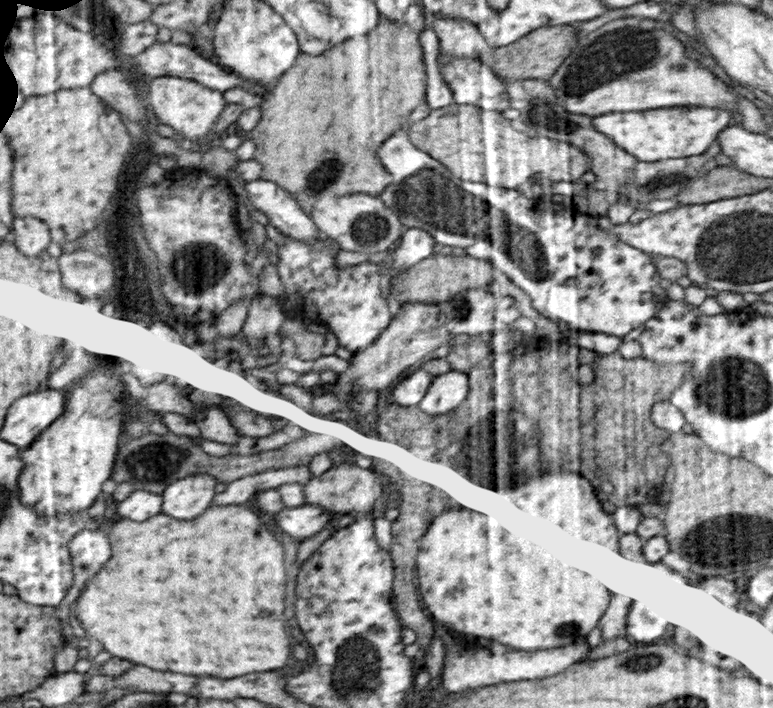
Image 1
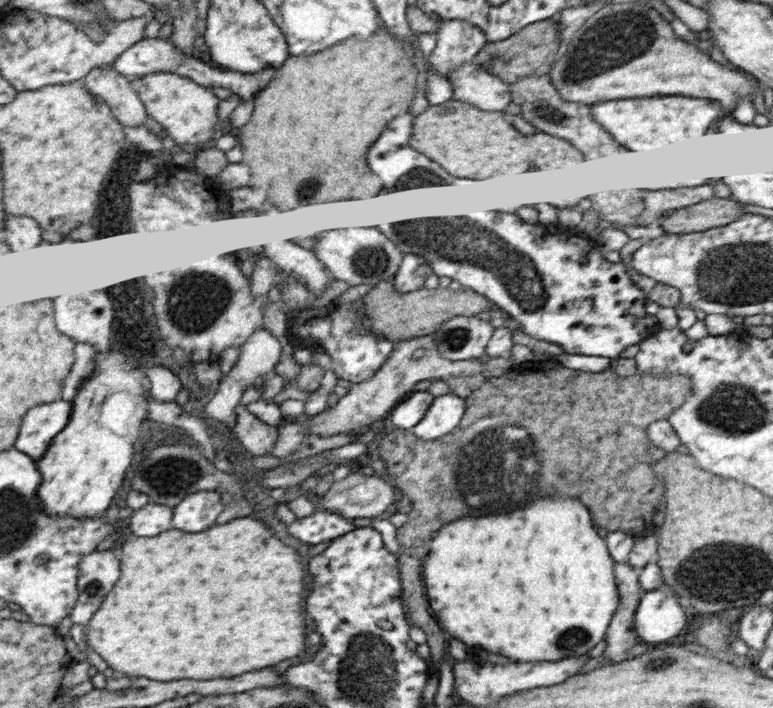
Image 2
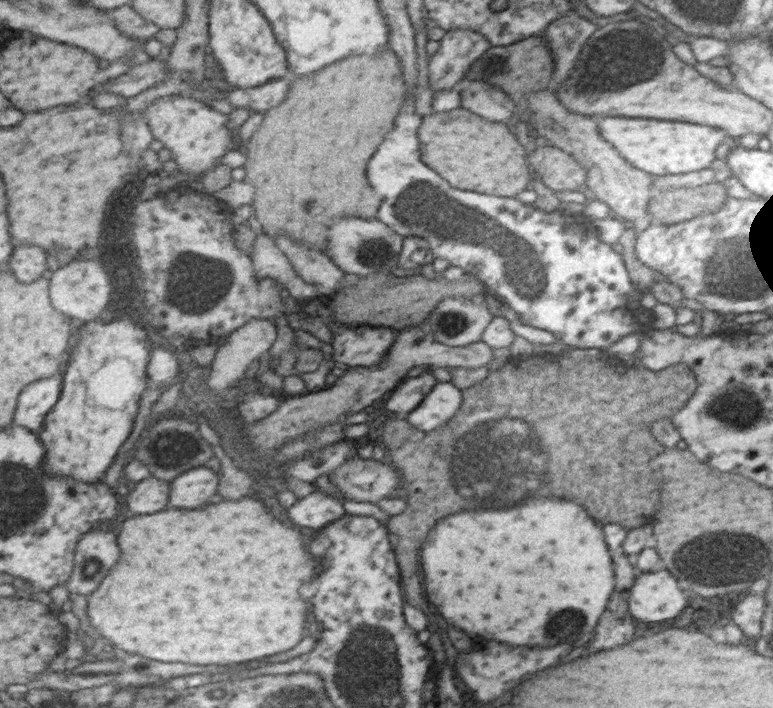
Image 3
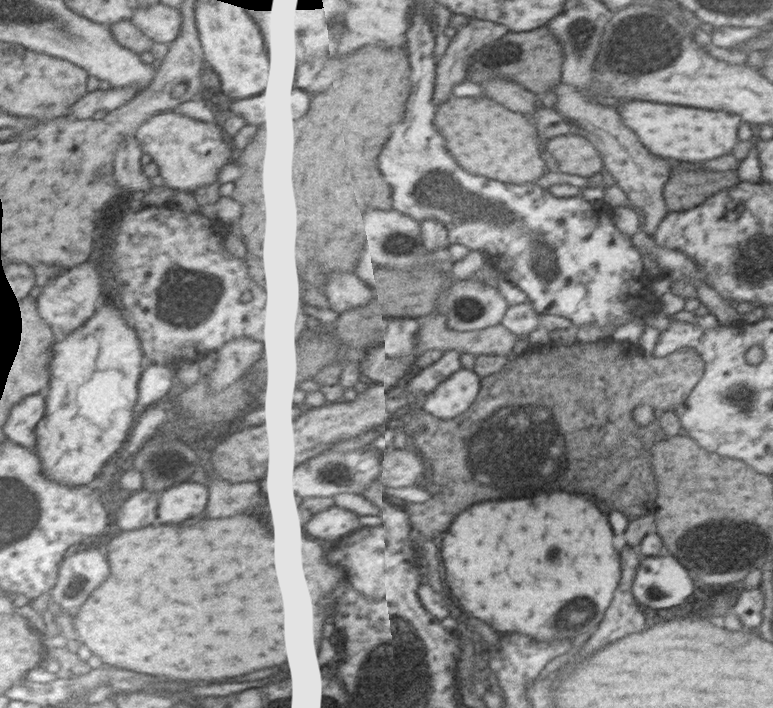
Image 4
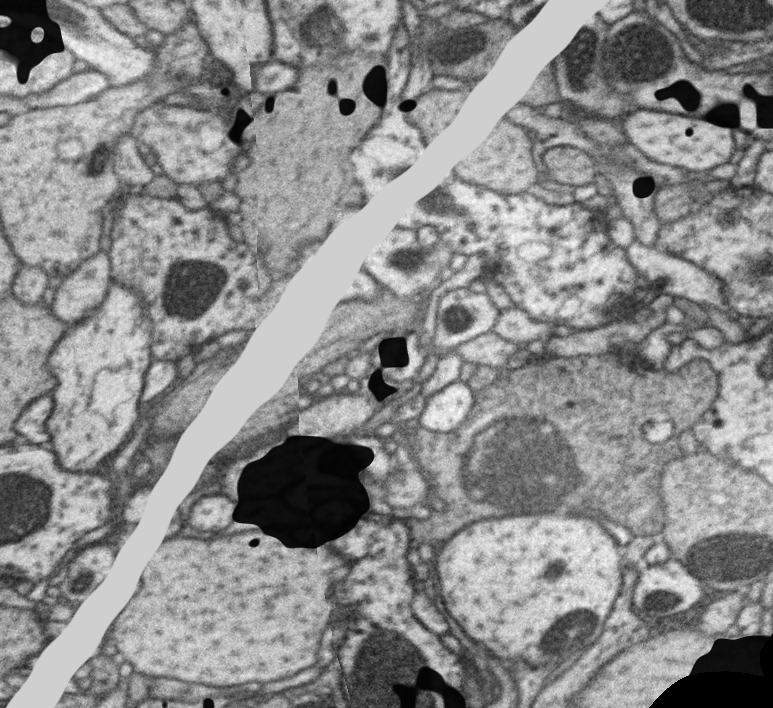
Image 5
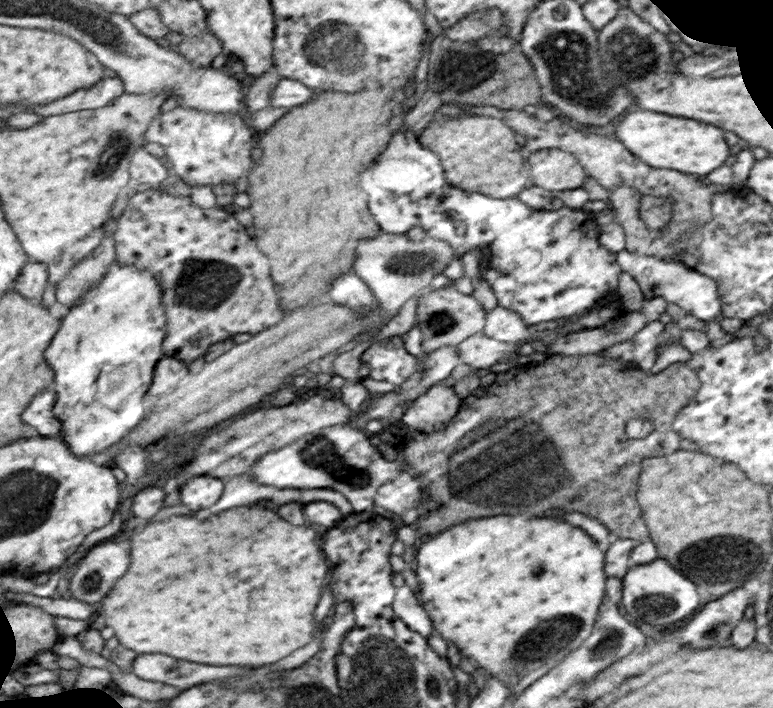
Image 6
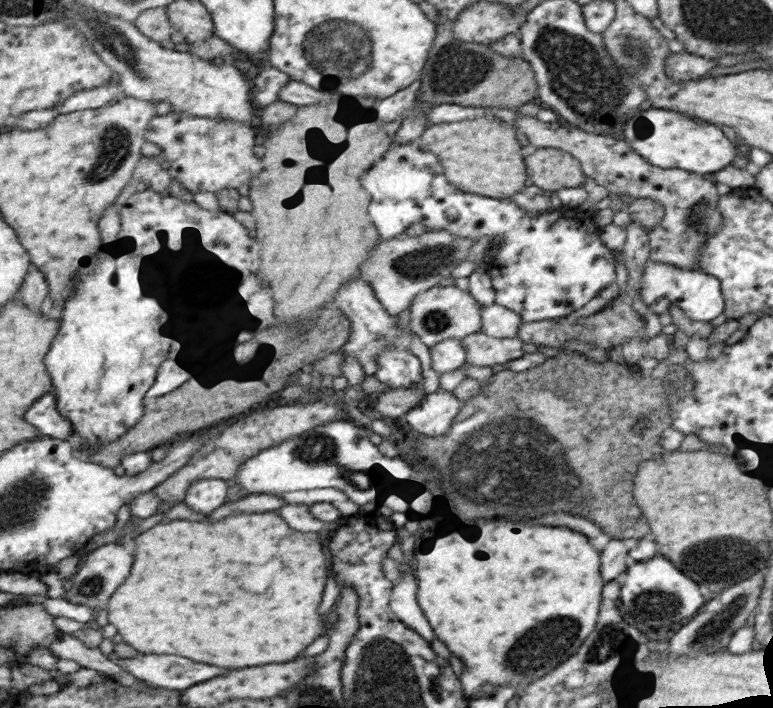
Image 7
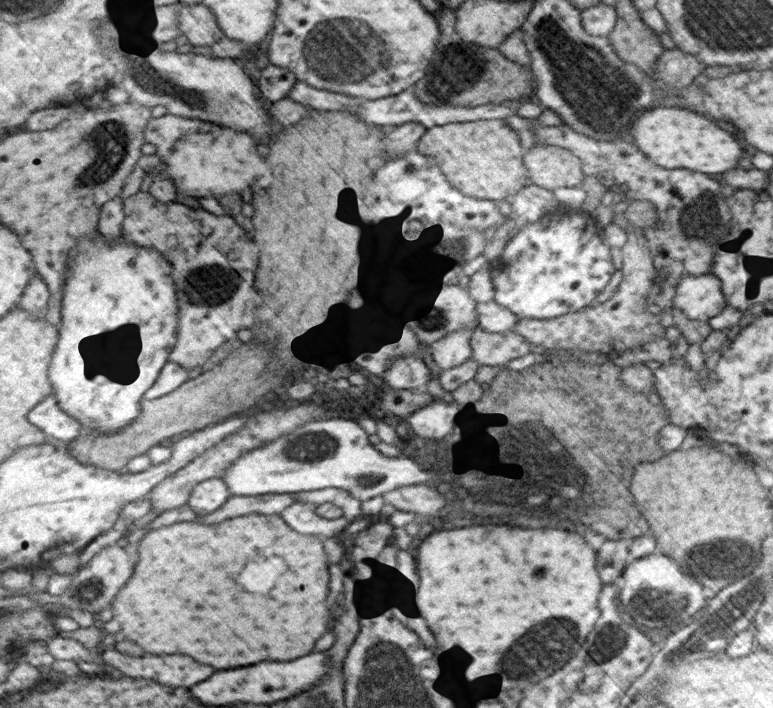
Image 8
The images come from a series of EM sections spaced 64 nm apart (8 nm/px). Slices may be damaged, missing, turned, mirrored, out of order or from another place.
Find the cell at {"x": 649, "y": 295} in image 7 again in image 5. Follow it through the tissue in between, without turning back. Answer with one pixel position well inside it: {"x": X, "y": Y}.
{"x": 667, "y": 273}

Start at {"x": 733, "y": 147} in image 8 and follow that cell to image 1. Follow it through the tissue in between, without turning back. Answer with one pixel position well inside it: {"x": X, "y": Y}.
{"x": 667, "y": 134}

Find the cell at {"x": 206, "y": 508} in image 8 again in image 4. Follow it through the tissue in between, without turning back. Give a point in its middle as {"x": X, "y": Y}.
{"x": 183, "y": 502}

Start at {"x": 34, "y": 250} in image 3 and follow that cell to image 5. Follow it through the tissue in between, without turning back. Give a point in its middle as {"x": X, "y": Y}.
{"x": 32, "y": 285}

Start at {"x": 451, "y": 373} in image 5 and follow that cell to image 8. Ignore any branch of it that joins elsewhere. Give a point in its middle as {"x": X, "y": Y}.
{"x": 456, "y": 349}

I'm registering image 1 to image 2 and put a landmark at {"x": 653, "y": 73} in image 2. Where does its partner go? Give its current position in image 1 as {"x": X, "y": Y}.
{"x": 662, "y": 87}

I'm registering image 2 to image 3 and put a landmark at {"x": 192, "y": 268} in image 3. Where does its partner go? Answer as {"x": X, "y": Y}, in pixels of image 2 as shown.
{"x": 195, "y": 286}

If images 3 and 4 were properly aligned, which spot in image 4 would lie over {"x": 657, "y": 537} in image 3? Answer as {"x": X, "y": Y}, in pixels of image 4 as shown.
{"x": 660, "y": 524}

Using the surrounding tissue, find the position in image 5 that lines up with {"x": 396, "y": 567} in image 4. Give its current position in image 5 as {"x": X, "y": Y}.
{"x": 393, "y": 581}

